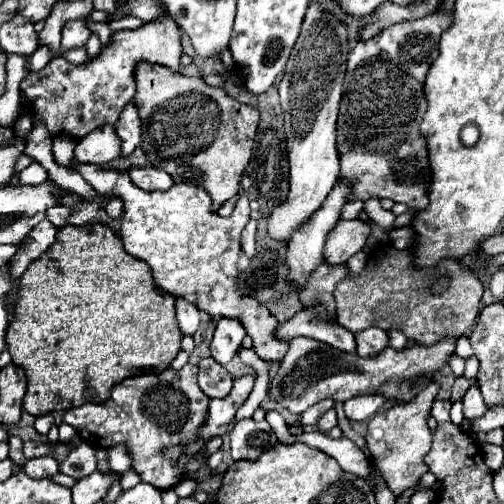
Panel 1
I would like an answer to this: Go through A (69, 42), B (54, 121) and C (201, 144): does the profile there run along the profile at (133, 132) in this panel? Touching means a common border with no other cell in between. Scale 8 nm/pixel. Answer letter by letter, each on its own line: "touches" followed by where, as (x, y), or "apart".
A: apart
B: touches (121, 112)
C: touches (140, 122)

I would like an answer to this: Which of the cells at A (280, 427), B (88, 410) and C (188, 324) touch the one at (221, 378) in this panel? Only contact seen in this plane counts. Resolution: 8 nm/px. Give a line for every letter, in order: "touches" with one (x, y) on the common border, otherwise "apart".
A: apart
B: touches (200, 385)
C: apart

